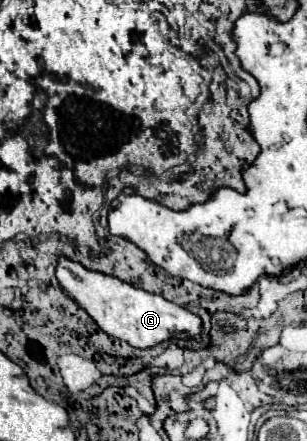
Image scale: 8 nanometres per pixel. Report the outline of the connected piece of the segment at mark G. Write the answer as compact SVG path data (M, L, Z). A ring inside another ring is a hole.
M65 257L59 259L57 279L65 293L75 299L107 335L127 341L131 347L149 349L167 339L197 339L203 331L203 321L185 307L179 307L161 295L137 289L117 277L89 271L81 263Z

